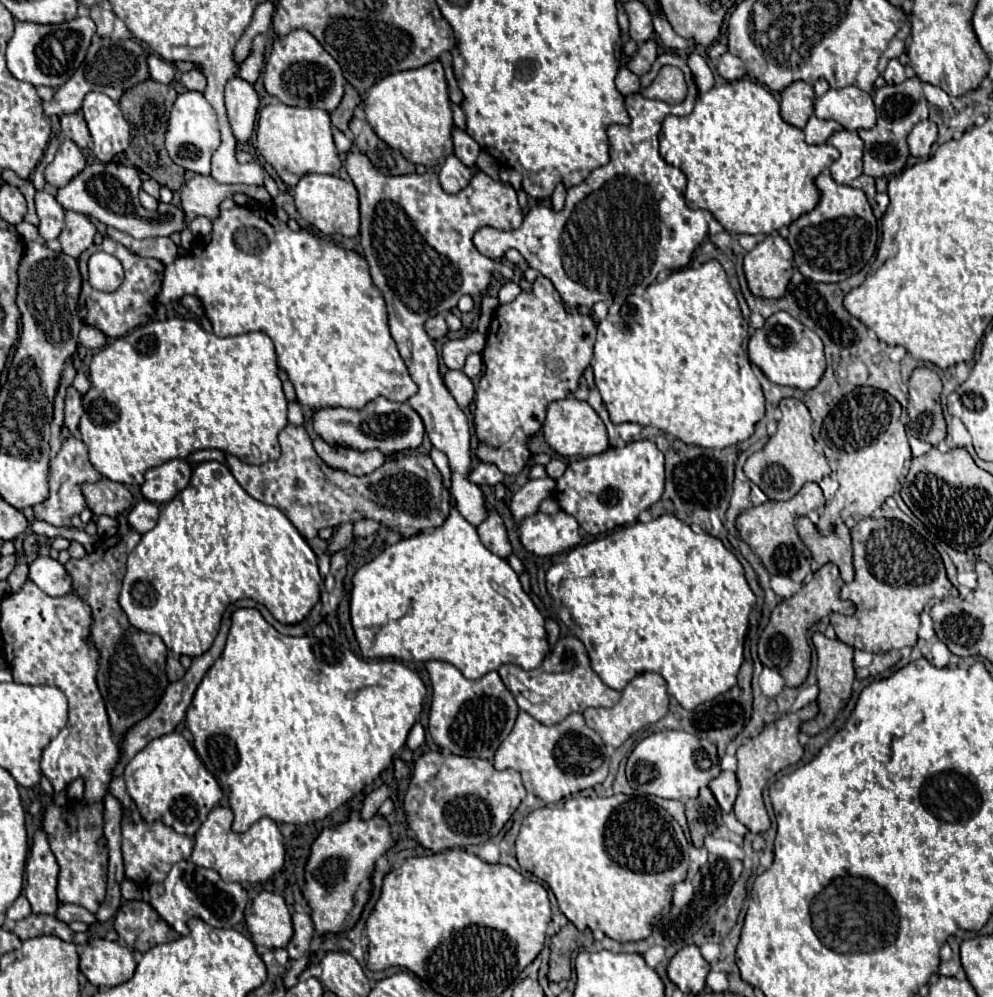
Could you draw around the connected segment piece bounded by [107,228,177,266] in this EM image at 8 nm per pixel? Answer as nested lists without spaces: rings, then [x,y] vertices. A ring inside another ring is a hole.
[[[107,228],[107,236],[119,244],[123,244],[127,250],[131,250],[133,254],[141,254],[141,256],[151,256],[161,260],[165,266],[171,264],[177,258],[177,246],[173,244],[171,238],[145,238],[145,240],[137,240],[131,238],[125,232],[117,232],[113,228]]]

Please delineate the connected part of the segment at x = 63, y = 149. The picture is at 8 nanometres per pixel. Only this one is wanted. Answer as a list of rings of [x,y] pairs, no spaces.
[[[65,138],[53,158],[51,164],[47,164],[45,168],[45,180],[51,186],[63,186],[63,182],[69,182],[71,178],[75,178],[75,174],[79,174],[79,170],[83,170],[85,166],[85,156],[81,152],[81,148]]]

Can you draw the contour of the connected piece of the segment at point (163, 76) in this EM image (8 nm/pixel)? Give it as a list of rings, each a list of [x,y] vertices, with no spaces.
[[[149,54],[147,56],[147,66],[149,66],[149,74],[155,82],[161,82],[161,84],[173,82],[173,64],[171,62],[165,62],[163,58],[159,58],[155,54]]]

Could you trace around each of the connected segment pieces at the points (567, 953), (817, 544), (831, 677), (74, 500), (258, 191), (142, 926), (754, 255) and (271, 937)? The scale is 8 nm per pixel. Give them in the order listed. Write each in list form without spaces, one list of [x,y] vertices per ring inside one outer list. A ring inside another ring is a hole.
[[[569,922],[557,936],[551,938],[551,960],[549,960],[549,980],[569,980],[571,976],[571,952],[581,946],[590,946],[593,936],[590,929],[580,932]]]
[[[803,516],[797,520],[795,524],[803,544],[811,550],[811,556],[815,562],[819,562],[821,566],[827,562],[833,562],[839,566],[841,570],[841,578],[845,582],[853,580],[853,562],[851,562],[851,534],[847,526],[837,526],[833,534],[829,536],[821,536],[817,532],[817,528],[813,526],[813,522]]]
[[[815,632],[813,634],[813,644],[817,648],[819,664],[817,664],[817,680],[819,680],[819,716],[817,720],[811,720],[803,724],[805,734],[815,736],[817,732],[825,730],[839,714],[839,710],[849,702],[851,698],[851,686],[855,680],[855,668],[853,668],[853,648],[847,646],[841,640],[829,640],[825,634]]]
[[[67,438],[57,454],[57,458],[51,462],[51,474],[49,474],[49,496],[45,502],[37,504],[33,508],[35,516],[39,520],[45,520],[53,526],[71,526],[71,516],[79,514],[85,508],[85,500],[81,494],[83,482],[97,482],[101,480],[101,474],[91,466],[87,456],[87,446],[79,438]]]
[[[195,174],[181,190],[181,202],[183,212],[187,220],[193,220],[197,216],[207,216],[211,220],[219,214],[219,204],[229,198],[235,192],[243,192],[253,200],[265,202],[271,200],[265,188],[261,186],[247,186],[247,184],[219,184],[211,180],[211,176],[199,176]]]
[[[143,900],[125,902],[115,916],[115,930],[131,950],[147,952],[157,944],[171,942],[179,934]]]
[[[769,234],[743,260],[749,290],[763,298],[781,298],[793,274],[793,250],[777,234]]]
[[[261,892],[251,904],[247,926],[257,946],[285,948],[293,936],[291,914],[285,898],[273,892]]]

